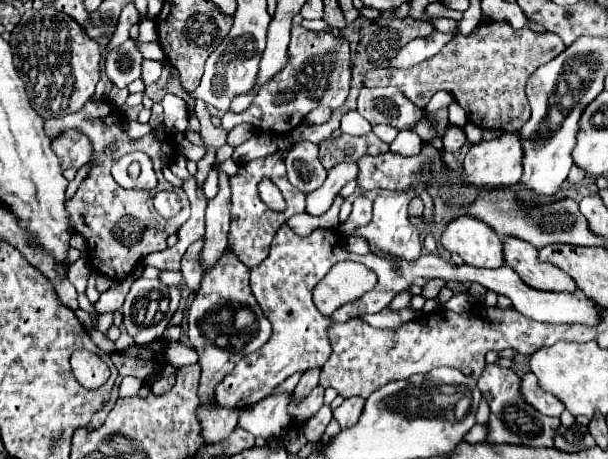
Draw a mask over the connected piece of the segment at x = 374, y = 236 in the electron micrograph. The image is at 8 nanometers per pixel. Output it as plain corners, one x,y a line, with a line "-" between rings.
384,190
382,194
376,196
374,200
374,218
366,226
356,230
356,236
366,238
378,252
390,254
406,259
409,262
416,260
421,255
422,244
420,242
417,228
412,226
408,218
408,202
414,198
414,192
394,192
394,190

